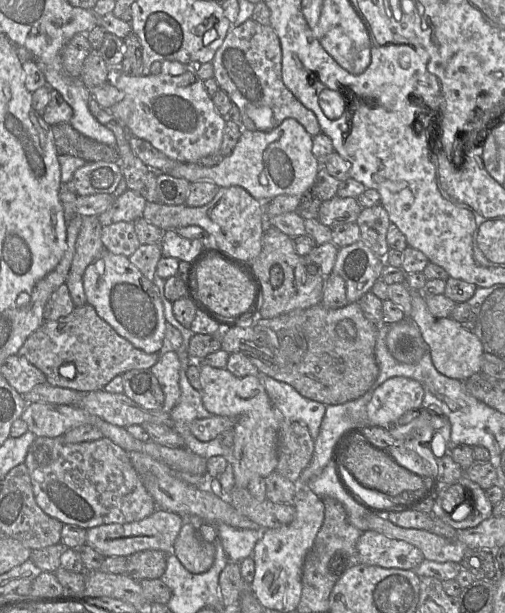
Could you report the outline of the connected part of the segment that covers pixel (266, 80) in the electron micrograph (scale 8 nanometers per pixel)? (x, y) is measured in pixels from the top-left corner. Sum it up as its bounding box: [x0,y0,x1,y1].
[212,18,322,137]

